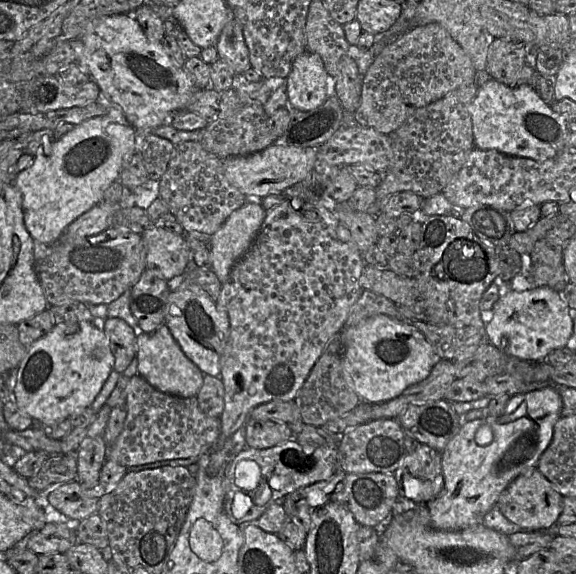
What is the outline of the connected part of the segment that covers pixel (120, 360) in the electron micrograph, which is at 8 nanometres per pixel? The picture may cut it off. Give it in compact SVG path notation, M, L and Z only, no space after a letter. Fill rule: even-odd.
M117 317L106 318L102 330L109 338L110 349L114 356L113 369L122 374L136 356L135 331Z

